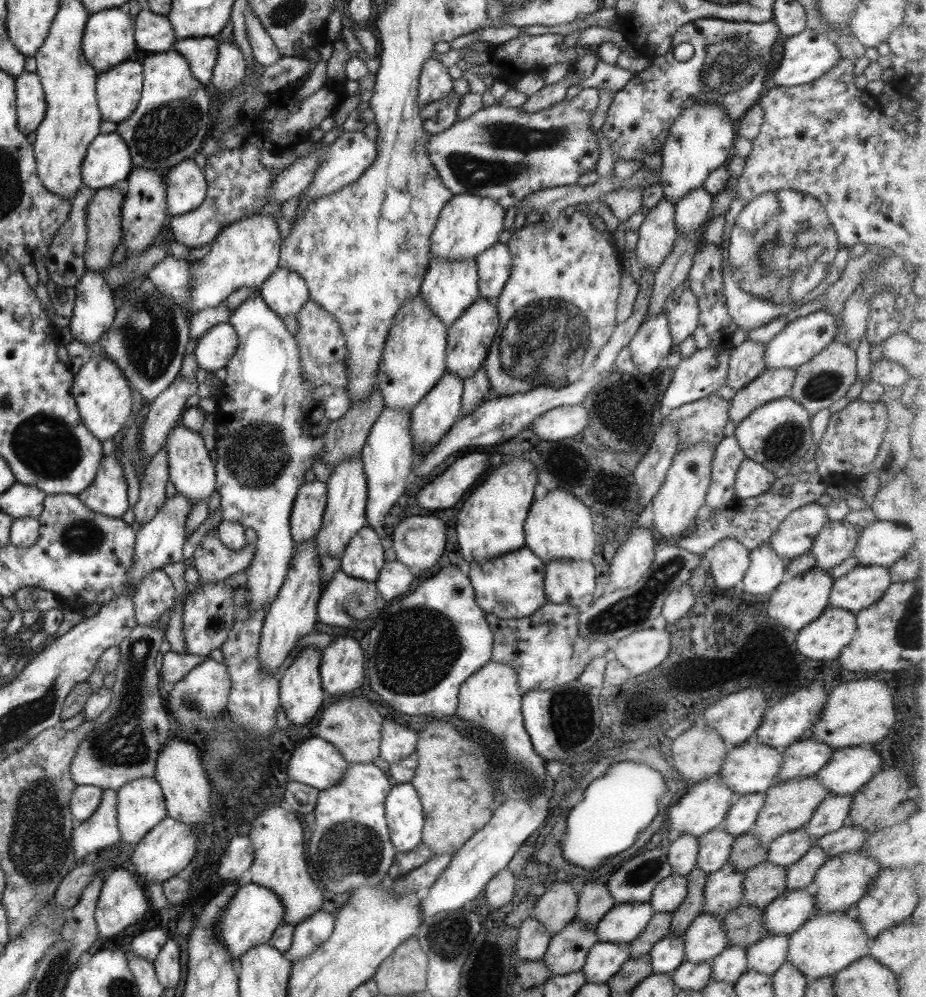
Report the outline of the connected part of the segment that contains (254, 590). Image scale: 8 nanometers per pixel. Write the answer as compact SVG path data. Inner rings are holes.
M261 296L247 298L230 312L228 324L235 330L238 345L233 357L225 366L226 377L222 380L217 397L216 411L219 420L231 422L216 426L214 451L214 475L216 493L219 495L221 521L238 522L244 529L252 528L256 534L254 553L244 568L243 587L246 588L246 610L255 612L270 604L277 597L285 580L294 555L294 542L290 535L290 514L297 491L305 482L305 471L323 451L323 435L329 423L323 402L311 398L312 386L304 381L299 364L296 340L289 334L279 316L265 305Z

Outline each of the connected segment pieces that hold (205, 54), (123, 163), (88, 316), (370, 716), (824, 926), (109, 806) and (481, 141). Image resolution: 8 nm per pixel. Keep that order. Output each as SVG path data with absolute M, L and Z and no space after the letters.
M214 37L177 39L173 48L186 60L193 78L208 88L217 56L217 39Z
M113 131L99 133L85 149L80 164L82 186L91 190L107 188L119 180L126 180L131 167L129 149L120 135Z
M85 269L73 286L75 300L68 327L73 340L85 346L98 344L116 314L112 289L106 283L104 273Z
M347 698L341 702L331 704L329 708L321 710L321 717L317 723L317 737L332 744L348 764L372 763L379 756L381 740L381 718L373 710L371 704L363 704L361 698Z
M844 912L814 914L789 936L786 961L803 973L807 980L815 977L833 976L842 968L868 954L868 936L857 920L849 920Z
M103 789L101 800L95 813L83 823L77 824L77 821L73 820L75 826L73 826L69 847L73 850L71 854L73 854L73 860L75 862L82 862L103 850L117 846L120 835L116 822L116 799L117 795L115 795L115 791Z
M593 88L581 89L579 94L575 94L571 100L567 101L563 99L557 104L551 105L549 108L538 110L537 112L529 113L523 112L517 107L503 107L498 102L486 101L486 105L477 112L474 112L469 118L465 120L456 120L449 128L439 132L437 134L429 134L426 146L429 160L438 172L441 182L454 194L465 194L471 196L480 196L481 198L491 198L497 200L501 205L501 208L505 210L509 206L515 206L518 202L527 194L535 192L536 190L553 188L556 186L569 186L570 184L576 184L577 178L581 174L587 174L590 170L594 170L595 162L599 158L599 145L597 145L596 132L589 127L589 116L591 112L597 108L598 92Z

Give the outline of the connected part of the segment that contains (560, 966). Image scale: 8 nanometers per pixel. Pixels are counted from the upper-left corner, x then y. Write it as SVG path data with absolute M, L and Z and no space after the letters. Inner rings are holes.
M573 917L563 930L552 935L541 959L553 975L569 974L584 965L589 949L597 941L595 931Z

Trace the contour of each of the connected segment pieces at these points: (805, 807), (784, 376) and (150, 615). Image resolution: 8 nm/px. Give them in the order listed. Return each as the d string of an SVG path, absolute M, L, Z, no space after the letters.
M813 775L807 778L793 778L793 780L778 781L765 793L764 804L757 814L757 821L750 832L762 844L768 845L780 834L797 830L809 822L817 806L828 795L827 790L819 784Z
M771 368L771 370L765 369L743 388L737 389L729 401L730 407L723 435L734 435L733 428L754 408L770 400L787 396L793 381L794 369Z
M162 569L153 570L145 579L137 581L132 591L134 593L130 599L134 604L134 619L137 625L154 624L174 603L173 585Z

